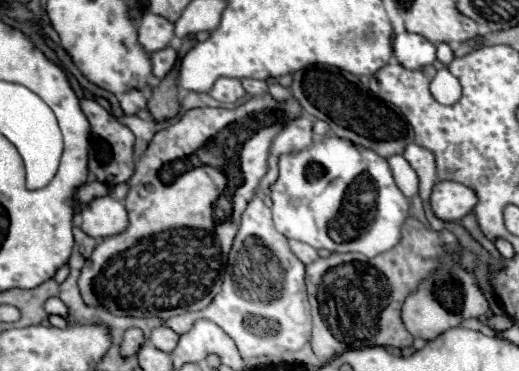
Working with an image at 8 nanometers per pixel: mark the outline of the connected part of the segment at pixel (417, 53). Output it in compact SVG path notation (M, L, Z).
M400 32L394 38L394 58L408 70L420 70L436 60L436 46L418 34Z

